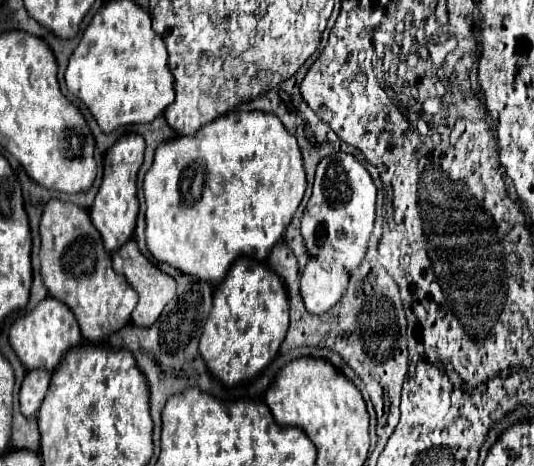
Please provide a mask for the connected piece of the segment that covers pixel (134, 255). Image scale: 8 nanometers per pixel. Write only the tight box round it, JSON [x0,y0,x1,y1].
[111,238,175,328]

